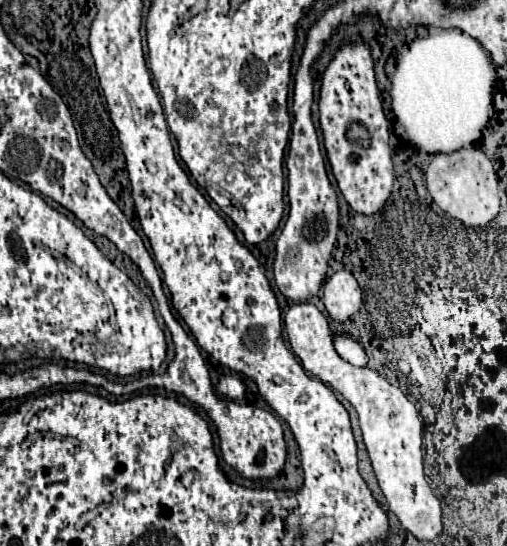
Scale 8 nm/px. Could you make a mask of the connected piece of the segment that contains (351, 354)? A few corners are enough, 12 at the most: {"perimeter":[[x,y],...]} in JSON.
{"perimeter":[[349,333],[333,335],[339,357],[351,365],[369,363],[365,349]]}

